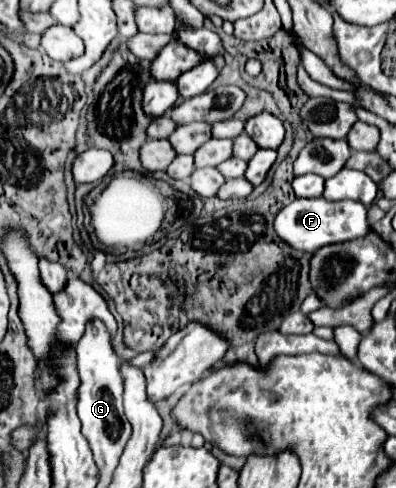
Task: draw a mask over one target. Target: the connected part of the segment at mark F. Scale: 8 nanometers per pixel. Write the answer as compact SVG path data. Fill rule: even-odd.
M295 198L275 218L275 232L293 248L323 248L363 238L369 232L367 208L355 200L331 202L325 198Z

